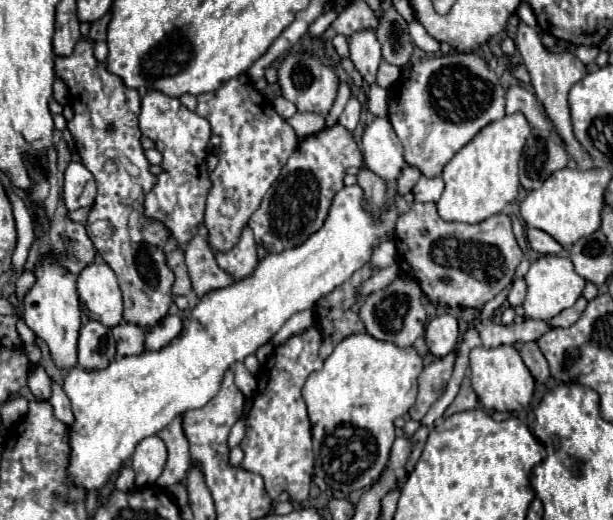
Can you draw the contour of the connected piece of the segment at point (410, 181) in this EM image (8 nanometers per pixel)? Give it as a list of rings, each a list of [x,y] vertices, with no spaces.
[[[405,166],[405,168],[401,170],[399,178],[397,178],[397,192],[399,192],[399,194],[405,194],[405,192],[409,192],[409,190],[411,190],[411,188],[417,184],[419,176],[421,176],[421,172],[419,172],[417,168]]]

